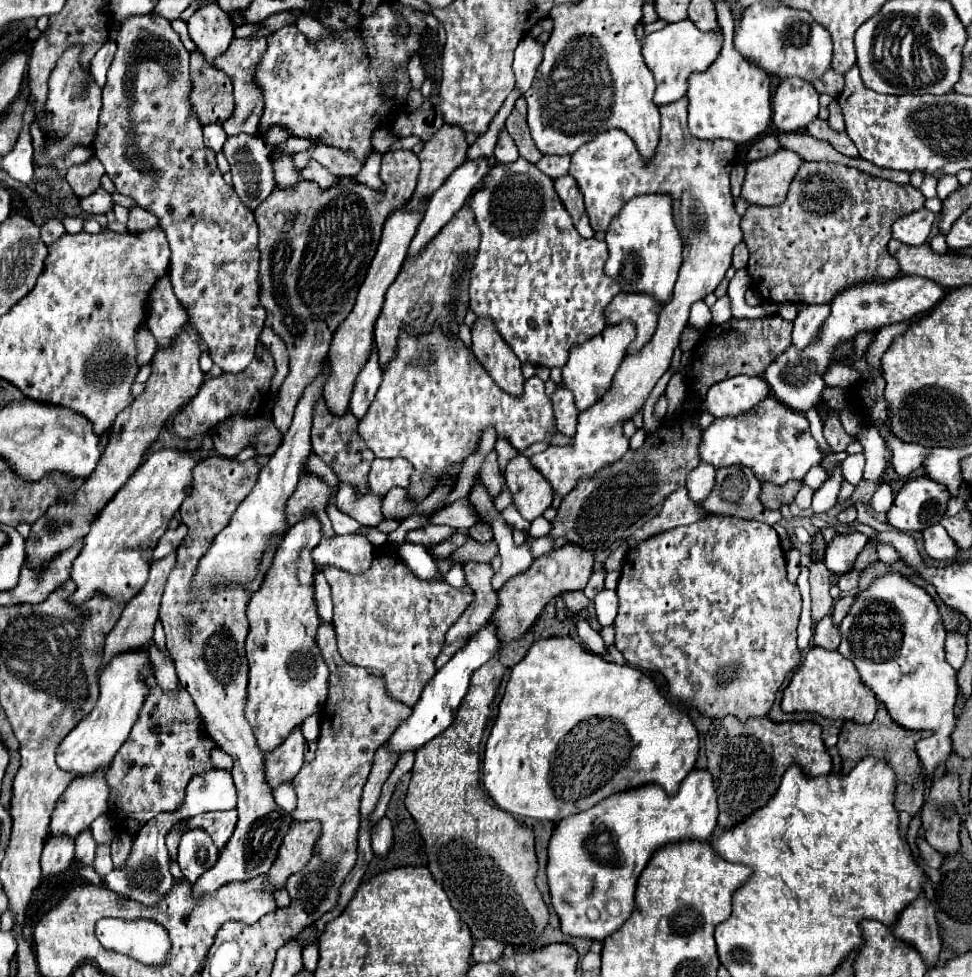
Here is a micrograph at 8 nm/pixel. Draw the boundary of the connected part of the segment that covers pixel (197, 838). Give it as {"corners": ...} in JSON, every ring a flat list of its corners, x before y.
{"corners":[[188,829,178,845,178,865,182,875,194,883,204,871,212,869,218,859,216,845,206,831]]}

